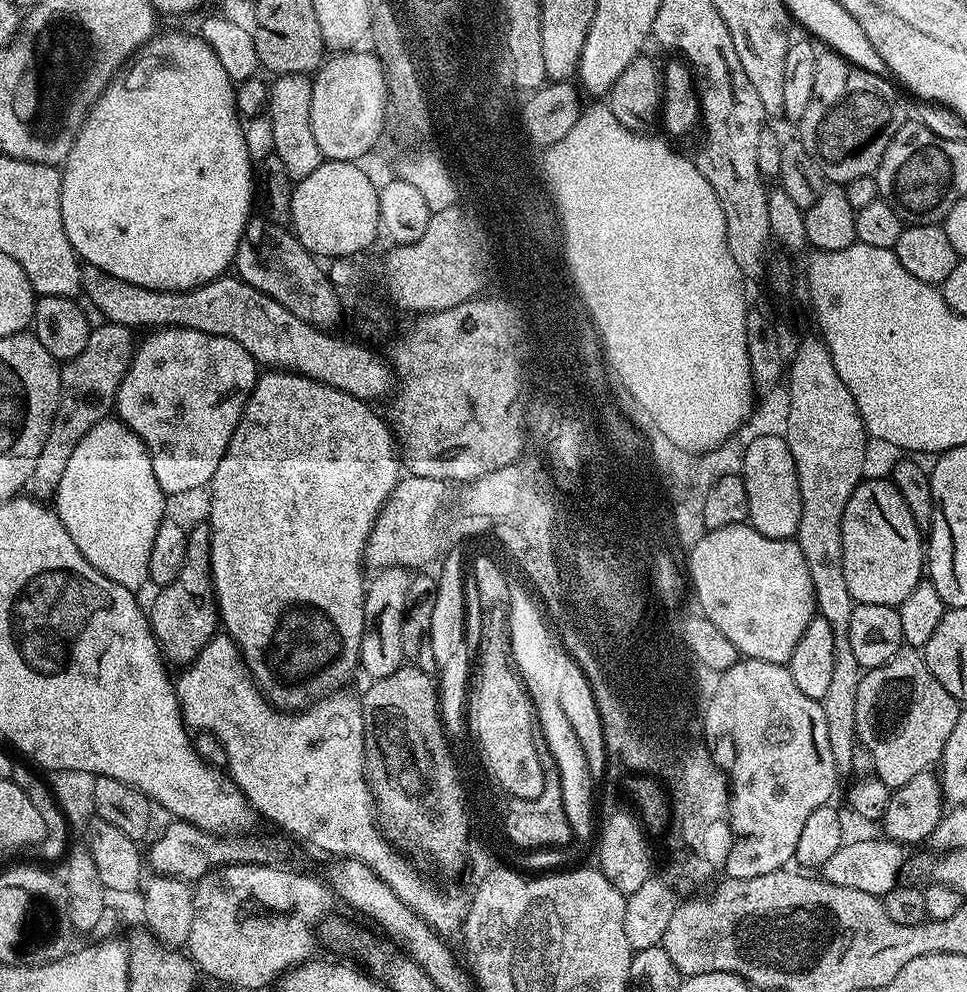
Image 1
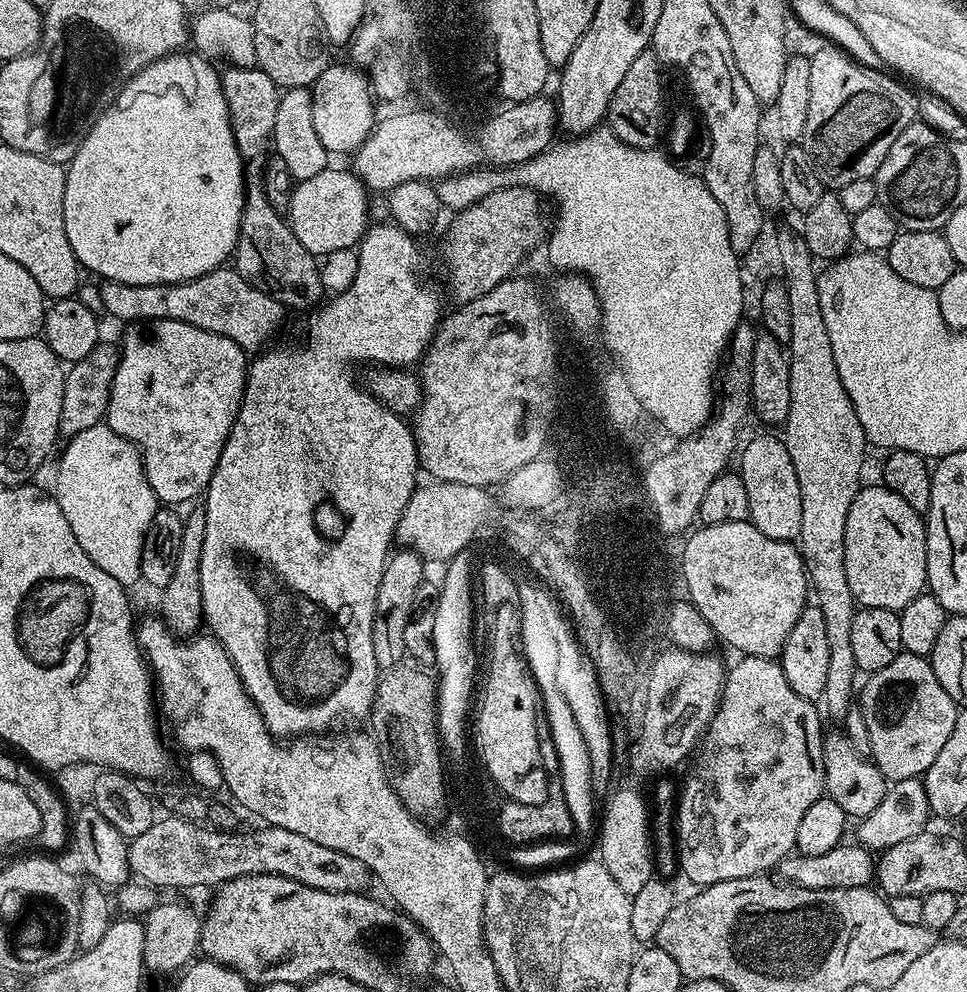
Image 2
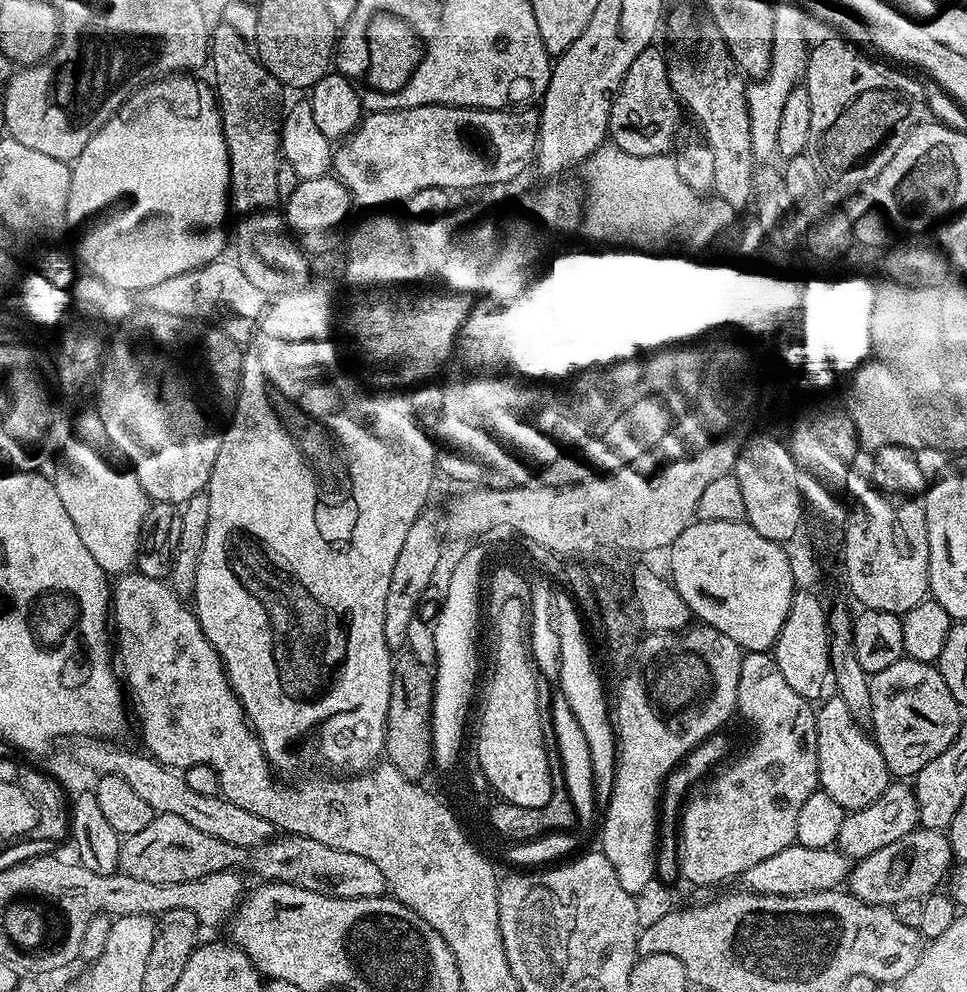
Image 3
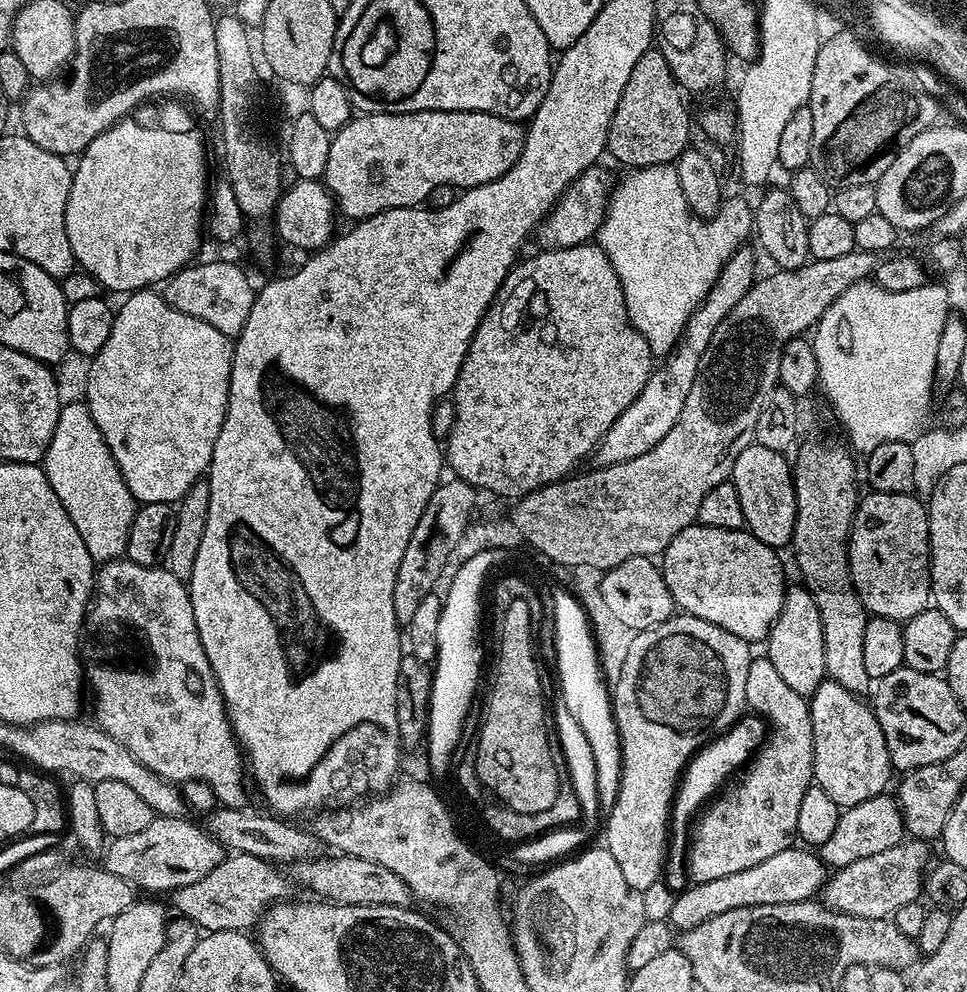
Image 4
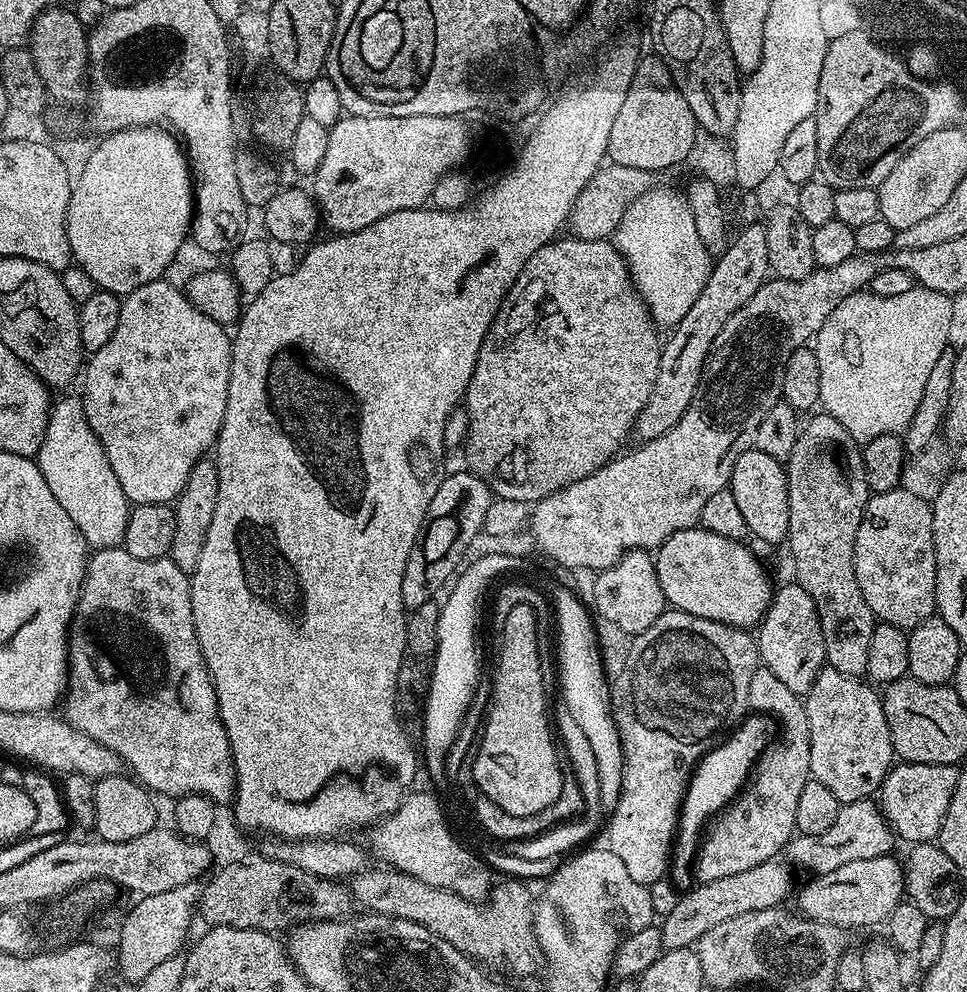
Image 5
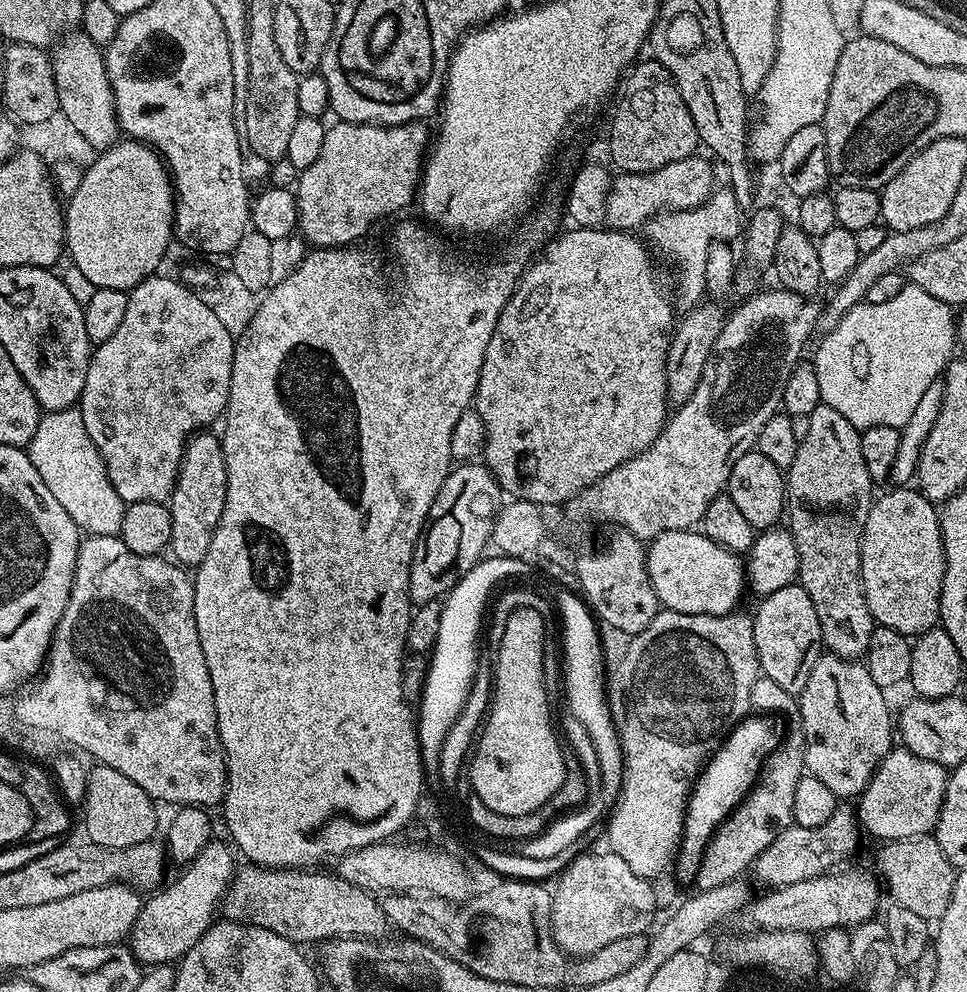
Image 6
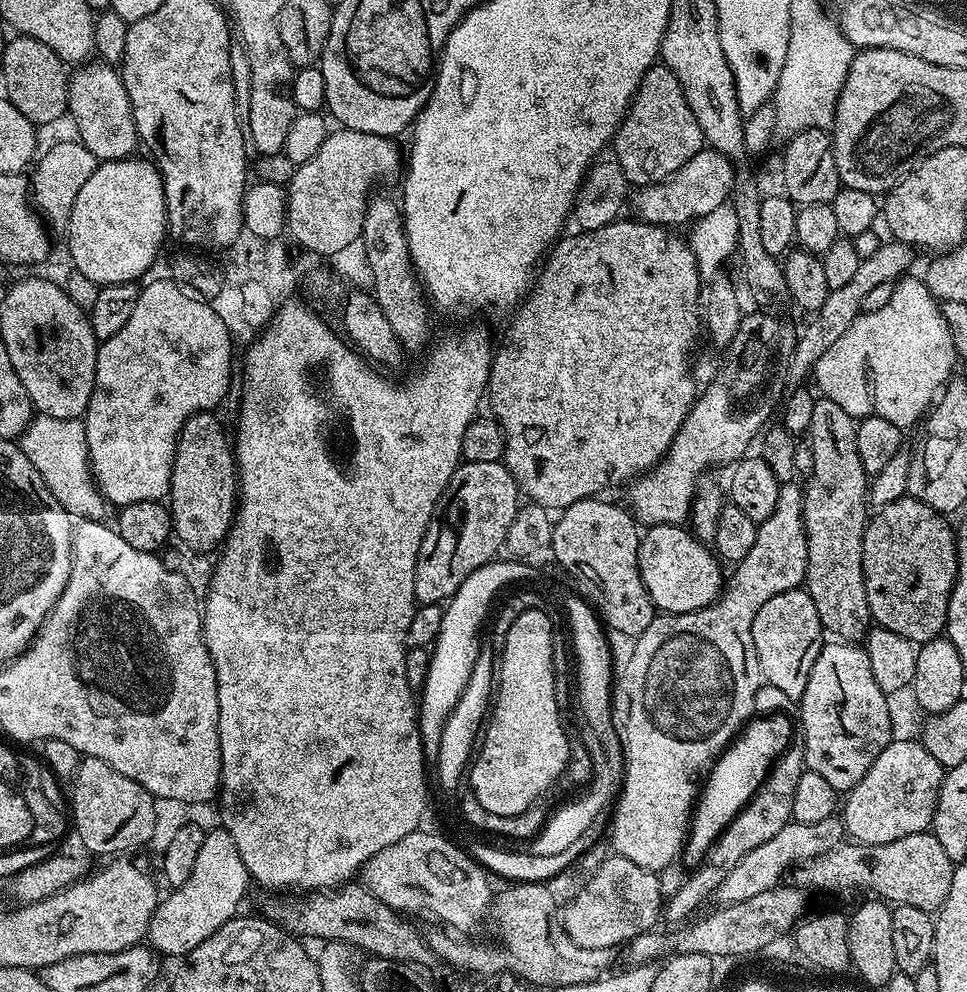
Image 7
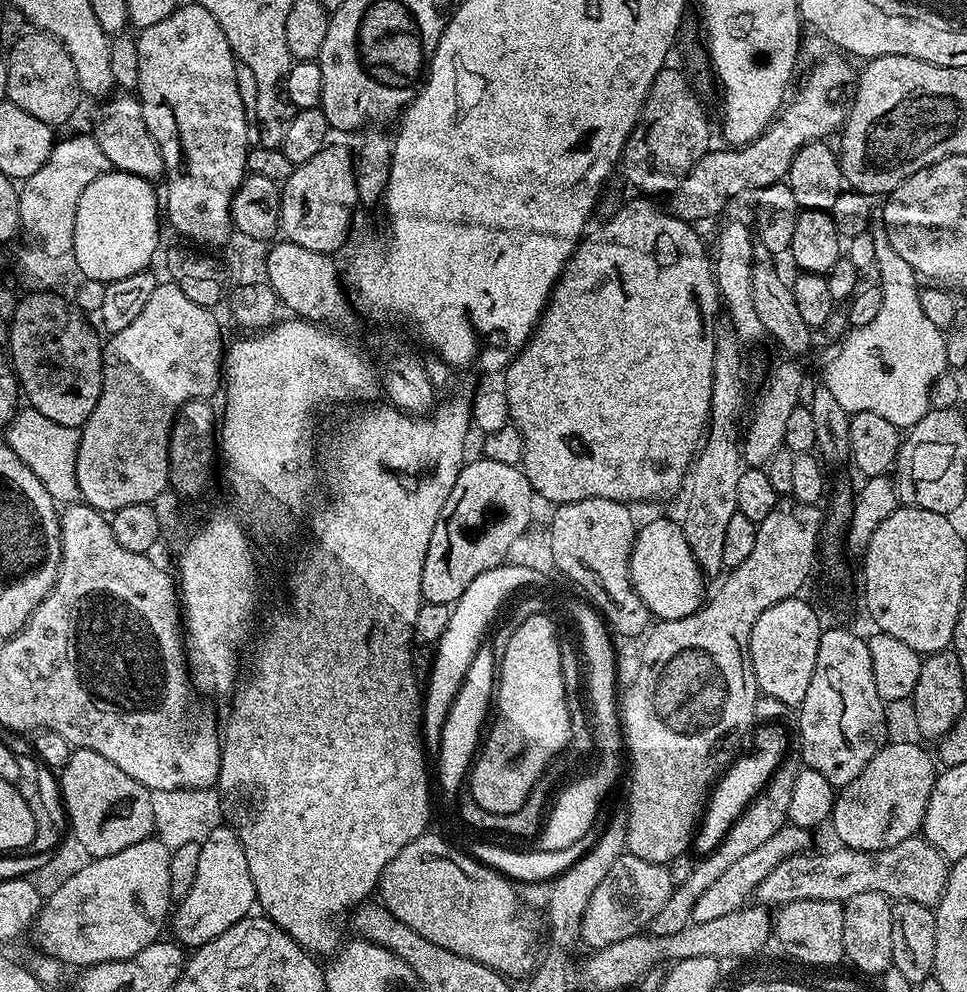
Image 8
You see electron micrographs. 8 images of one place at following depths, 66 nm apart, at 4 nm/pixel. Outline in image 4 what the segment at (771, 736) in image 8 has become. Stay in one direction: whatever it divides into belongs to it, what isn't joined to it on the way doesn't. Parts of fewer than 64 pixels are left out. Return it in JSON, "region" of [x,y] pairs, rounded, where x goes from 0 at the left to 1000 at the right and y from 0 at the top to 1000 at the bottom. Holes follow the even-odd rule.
{"region":[[[781,720],[768,721],[749,739],[731,748],[716,765],[700,787],[692,819],[692,850],[685,886],[692,897],[700,901],[711,894],[710,856],[718,822],[767,774],[793,742],[793,727]]]}

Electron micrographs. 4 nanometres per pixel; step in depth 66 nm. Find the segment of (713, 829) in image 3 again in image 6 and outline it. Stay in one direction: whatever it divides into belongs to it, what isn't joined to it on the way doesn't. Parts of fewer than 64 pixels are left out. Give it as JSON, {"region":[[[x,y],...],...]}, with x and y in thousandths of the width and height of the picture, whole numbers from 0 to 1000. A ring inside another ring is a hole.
{"region":[[[786,679],[777,693],[776,708],[783,719],[806,719],[813,724],[817,733],[808,750],[792,763],[782,789],[770,800],[769,806],[746,829],[730,853],[719,889],[719,894],[726,899],[738,897],[738,893],[747,893],[751,889],[768,884],[768,879],[772,875],[775,878],[781,872],[784,861],[788,861],[788,857],[792,857],[792,853],[796,853],[796,849],[800,849],[800,845],[805,845],[809,837],[819,834],[821,800],[825,788],[834,780],[834,748],[824,703],[809,696],[809,692],[805,692],[805,688],[799,688],[795,681]]]}

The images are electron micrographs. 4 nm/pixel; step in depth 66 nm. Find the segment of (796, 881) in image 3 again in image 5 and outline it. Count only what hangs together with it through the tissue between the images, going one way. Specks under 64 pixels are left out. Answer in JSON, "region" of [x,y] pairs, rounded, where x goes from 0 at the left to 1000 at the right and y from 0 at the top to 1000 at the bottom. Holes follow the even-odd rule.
{"region":[[[804,865],[788,869],[788,873],[779,873],[776,877],[767,877],[767,881],[755,881],[751,885],[743,885],[738,889],[729,891],[721,890],[711,899],[706,900],[701,913],[697,913],[697,917],[693,917],[693,921],[686,924],[685,930],[681,932],[684,953],[688,957],[716,956],[724,944],[730,942],[730,938],[738,938],[738,933],[751,929],[751,925],[759,925],[763,921],[776,921],[780,917],[796,917],[808,914],[812,910],[811,906],[815,902],[815,906],[820,902],[819,882],[821,882],[820,876],[810,866]]]}

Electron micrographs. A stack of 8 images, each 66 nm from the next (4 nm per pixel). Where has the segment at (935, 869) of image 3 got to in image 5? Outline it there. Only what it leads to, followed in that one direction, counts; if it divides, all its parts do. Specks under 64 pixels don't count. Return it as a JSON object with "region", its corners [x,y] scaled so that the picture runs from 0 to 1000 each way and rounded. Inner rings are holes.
{"region":[[[919,861],[908,865],[896,865],[892,869],[878,869],[876,873],[867,873],[867,877],[858,877],[858,881],[841,882],[837,886],[840,888],[828,899],[826,896],[822,900],[821,908],[823,907],[824,911],[822,914],[826,922],[846,929],[858,929],[874,938],[902,935],[905,931],[913,932],[917,928],[920,917],[925,917],[925,913],[933,910],[937,903],[935,872],[930,866],[927,868],[925,864],[926,862]]]}

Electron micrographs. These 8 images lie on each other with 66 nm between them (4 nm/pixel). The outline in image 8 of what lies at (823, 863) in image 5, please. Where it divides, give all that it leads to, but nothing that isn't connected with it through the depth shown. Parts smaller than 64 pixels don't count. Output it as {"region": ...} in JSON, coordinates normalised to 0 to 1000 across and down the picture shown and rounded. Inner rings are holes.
{"region":[[[812,831],[809,837],[805,837],[805,841],[800,841],[788,853],[783,853],[776,861],[770,861],[767,865],[763,865],[763,869],[759,869],[748,880],[747,885],[743,885],[735,890],[733,894],[718,909],[716,917],[715,930],[722,929],[738,929],[738,925],[747,925],[750,921],[755,921],[759,917],[770,914],[769,907],[781,900],[785,890],[792,885],[796,877],[805,873],[813,865],[818,862],[835,860],[840,854],[841,840],[835,835],[826,835],[820,831]]]}

